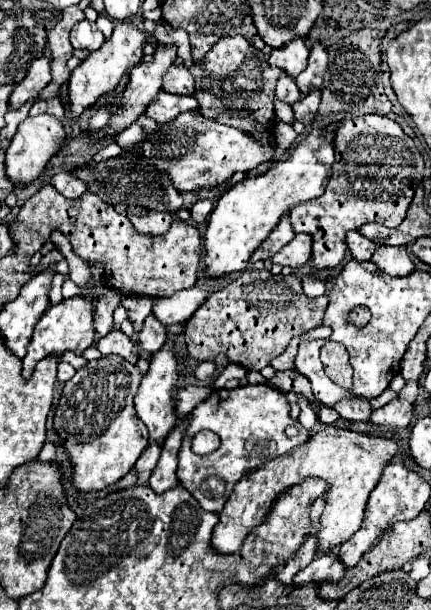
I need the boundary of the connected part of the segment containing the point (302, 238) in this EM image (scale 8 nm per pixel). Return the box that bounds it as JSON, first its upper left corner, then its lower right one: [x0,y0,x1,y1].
[274,234,312,268]

